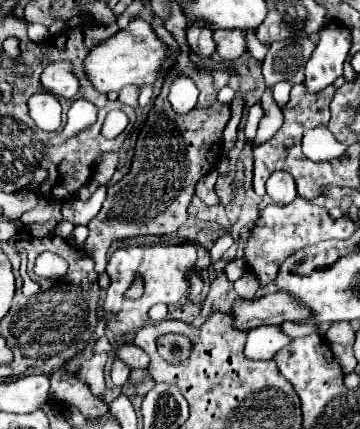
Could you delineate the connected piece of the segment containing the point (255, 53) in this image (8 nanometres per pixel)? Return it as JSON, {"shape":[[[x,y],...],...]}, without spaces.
{"shape":[[[246,30],[246,43],[249,54],[257,61],[262,62],[269,50],[270,45],[261,43],[252,30]]]}

